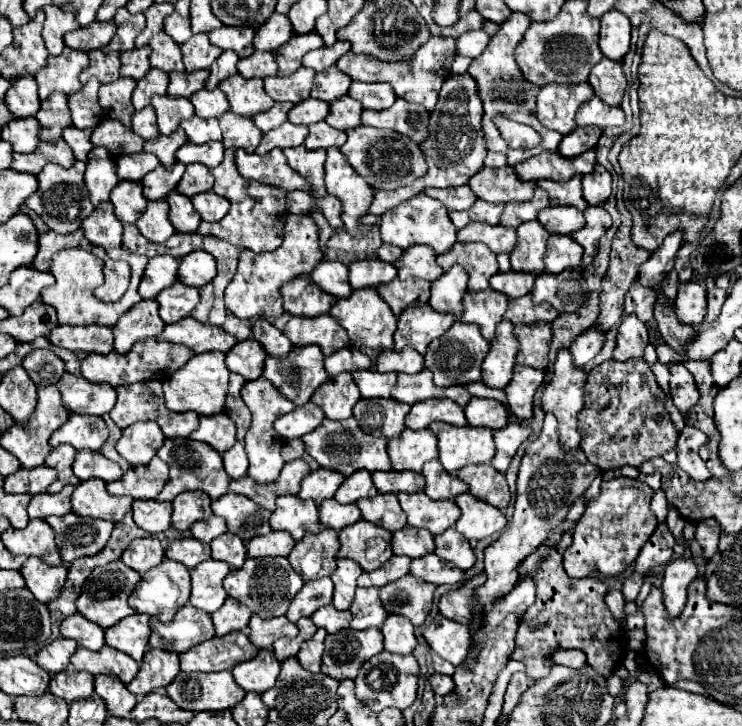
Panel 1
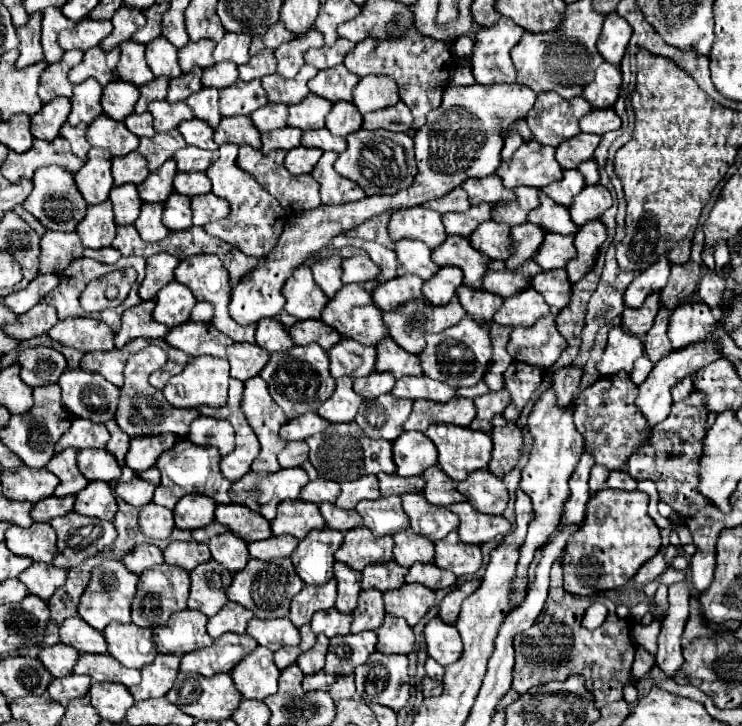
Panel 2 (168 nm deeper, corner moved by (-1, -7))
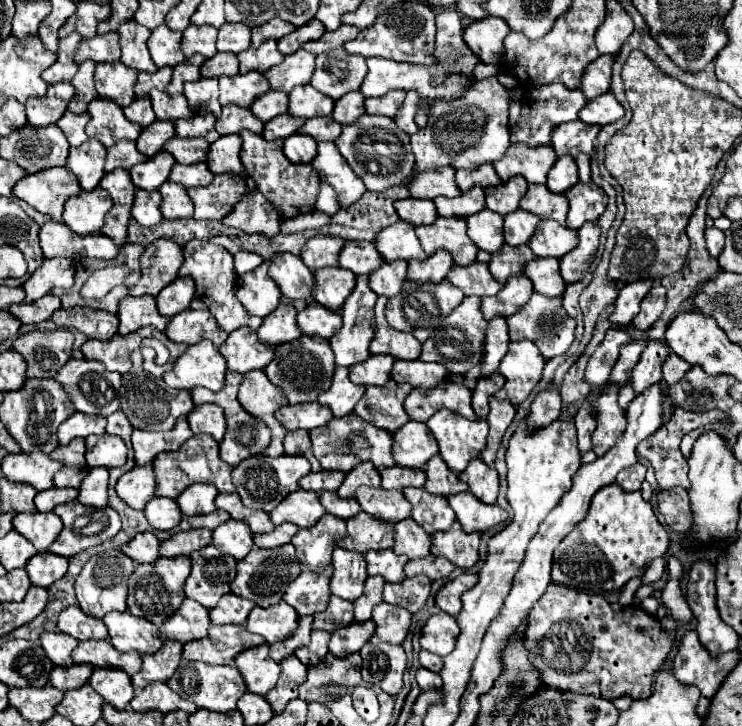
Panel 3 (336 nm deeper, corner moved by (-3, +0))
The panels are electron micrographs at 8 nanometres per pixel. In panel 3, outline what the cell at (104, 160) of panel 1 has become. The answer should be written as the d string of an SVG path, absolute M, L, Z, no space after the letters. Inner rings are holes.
M87 139L81 147L71 147L69 159L67 159L67 169L71 169L83 191L91 191L99 185L99 181L105 175L105 145Z

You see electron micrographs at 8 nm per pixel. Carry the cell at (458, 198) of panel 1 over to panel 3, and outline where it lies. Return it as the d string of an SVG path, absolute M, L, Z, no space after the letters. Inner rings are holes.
M443 167L437 171L419 173L411 185L411 197L415 199L435 199L435 197L459 197L459 187L455 185L455 169Z

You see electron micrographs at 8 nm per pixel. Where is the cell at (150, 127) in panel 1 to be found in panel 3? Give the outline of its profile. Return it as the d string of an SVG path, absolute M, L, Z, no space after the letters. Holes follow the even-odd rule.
M139 97L135 99L129 107L123 107L123 113L129 121L133 123L139 123L141 127L143 125L151 125L155 121L155 113L151 109L151 101L149 97Z

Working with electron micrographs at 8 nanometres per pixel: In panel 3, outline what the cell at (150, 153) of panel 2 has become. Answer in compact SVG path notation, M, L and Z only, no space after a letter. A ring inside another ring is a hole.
M155 121L155 123L147 125L147 127L143 127L143 131L141 131L139 139L137 139L137 149L145 157L153 157L173 137L175 137L173 121Z

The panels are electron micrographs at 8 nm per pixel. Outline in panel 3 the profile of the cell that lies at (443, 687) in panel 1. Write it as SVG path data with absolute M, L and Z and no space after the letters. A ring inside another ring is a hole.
M423 667L417 671L415 679L417 679L417 683L419 683L421 691L427 691L427 689L441 689L441 687L443 687L441 677L439 677L437 673L429 671L429 669L423 669Z

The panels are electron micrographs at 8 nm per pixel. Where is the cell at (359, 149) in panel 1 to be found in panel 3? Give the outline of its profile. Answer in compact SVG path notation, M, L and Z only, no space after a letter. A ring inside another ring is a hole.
M365 113L357 123L343 127L343 133L339 141L335 141L335 145L349 167L363 179L367 191L383 191L391 185L401 185L415 167L415 155L411 151L409 135L401 131L393 119L383 115Z

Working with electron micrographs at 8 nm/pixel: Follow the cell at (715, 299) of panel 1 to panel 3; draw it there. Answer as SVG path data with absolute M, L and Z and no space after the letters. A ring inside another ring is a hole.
M712 226L705 229L706 248L713 259L719 257L719 253L723 251L725 245L725 235L720 229Z

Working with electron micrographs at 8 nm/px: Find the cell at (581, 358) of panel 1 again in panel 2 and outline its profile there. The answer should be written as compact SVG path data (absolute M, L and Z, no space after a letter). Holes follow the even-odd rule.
M561 368L553 374L553 384L551 388L555 390L555 396L557 396L557 406L559 408L565 408L571 404L577 388L579 388L579 382L581 382L581 368Z

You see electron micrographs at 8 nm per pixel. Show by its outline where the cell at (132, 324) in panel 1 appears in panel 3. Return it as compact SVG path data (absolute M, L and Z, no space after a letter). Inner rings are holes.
M143 295L143 297L125 297L119 305L119 335L127 335L131 331L137 331L141 327L155 327L159 331L165 331L169 317L159 315L155 307L155 297Z

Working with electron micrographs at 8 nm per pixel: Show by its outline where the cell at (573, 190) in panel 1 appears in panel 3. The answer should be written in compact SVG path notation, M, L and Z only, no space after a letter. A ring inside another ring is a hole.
M571 155L559 157L557 163L553 165L553 169L547 175L547 187L549 187L549 191L553 191L553 193L565 193L575 183L579 183L575 159Z

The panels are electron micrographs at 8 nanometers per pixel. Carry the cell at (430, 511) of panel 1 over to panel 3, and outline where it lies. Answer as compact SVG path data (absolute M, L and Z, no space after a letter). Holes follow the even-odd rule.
M417 487L403 489L403 495L413 505L411 517L429 535L433 535L435 531L445 531L445 529L449 529L457 521L455 511L451 509L451 505L447 503L445 497L435 497L431 493L427 493L425 489L417 489Z

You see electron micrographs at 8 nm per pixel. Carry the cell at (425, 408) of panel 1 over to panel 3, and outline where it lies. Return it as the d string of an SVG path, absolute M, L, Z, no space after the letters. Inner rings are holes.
M445 383L435 389L413 389L411 395L405 399L405 411L409 419L427 421L433 413L447 407L467 419L477 419L471 407L471 391L465 385Z

